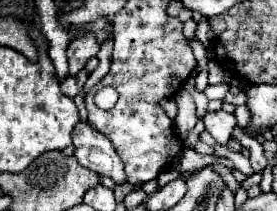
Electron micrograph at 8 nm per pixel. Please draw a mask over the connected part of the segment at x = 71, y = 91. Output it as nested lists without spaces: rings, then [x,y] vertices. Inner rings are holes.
[[[82,69],[82,73],[78,73],[78,77],[66,77],[66,79],[62,81],[60,89],[62,89],[62,93],[66,93],[66,97],[74,99],[74,97],[80,93],[80,89],[84,87],[86,79],[88,79],[88,73]]]

